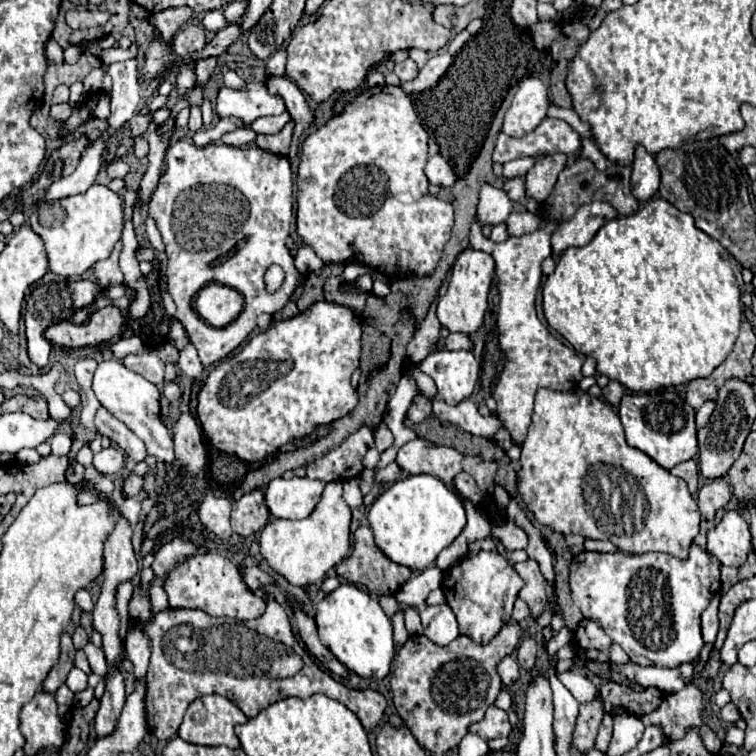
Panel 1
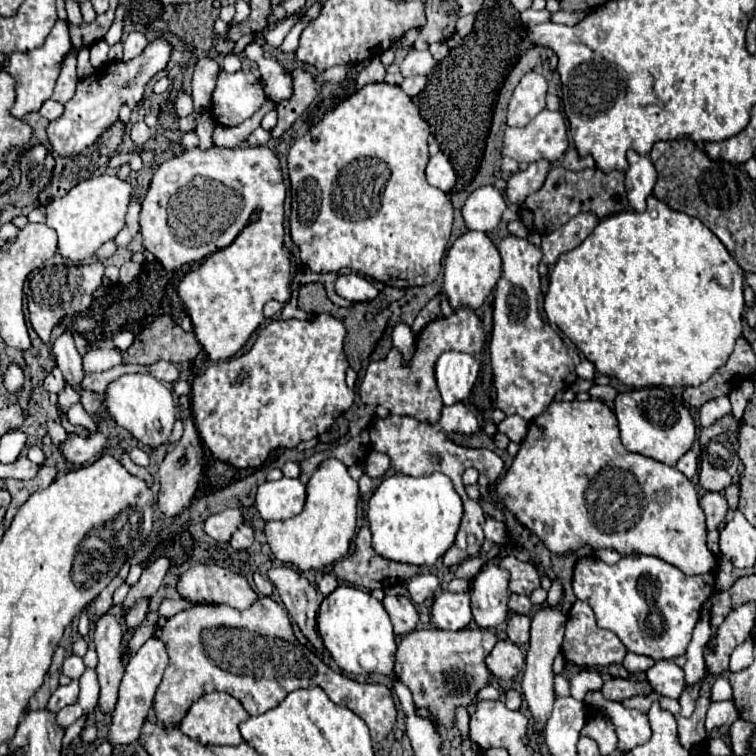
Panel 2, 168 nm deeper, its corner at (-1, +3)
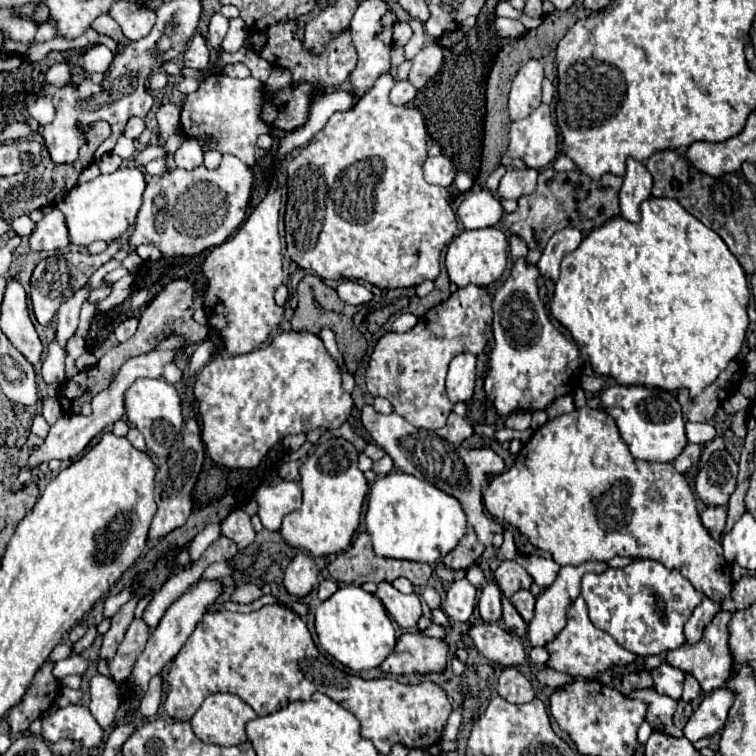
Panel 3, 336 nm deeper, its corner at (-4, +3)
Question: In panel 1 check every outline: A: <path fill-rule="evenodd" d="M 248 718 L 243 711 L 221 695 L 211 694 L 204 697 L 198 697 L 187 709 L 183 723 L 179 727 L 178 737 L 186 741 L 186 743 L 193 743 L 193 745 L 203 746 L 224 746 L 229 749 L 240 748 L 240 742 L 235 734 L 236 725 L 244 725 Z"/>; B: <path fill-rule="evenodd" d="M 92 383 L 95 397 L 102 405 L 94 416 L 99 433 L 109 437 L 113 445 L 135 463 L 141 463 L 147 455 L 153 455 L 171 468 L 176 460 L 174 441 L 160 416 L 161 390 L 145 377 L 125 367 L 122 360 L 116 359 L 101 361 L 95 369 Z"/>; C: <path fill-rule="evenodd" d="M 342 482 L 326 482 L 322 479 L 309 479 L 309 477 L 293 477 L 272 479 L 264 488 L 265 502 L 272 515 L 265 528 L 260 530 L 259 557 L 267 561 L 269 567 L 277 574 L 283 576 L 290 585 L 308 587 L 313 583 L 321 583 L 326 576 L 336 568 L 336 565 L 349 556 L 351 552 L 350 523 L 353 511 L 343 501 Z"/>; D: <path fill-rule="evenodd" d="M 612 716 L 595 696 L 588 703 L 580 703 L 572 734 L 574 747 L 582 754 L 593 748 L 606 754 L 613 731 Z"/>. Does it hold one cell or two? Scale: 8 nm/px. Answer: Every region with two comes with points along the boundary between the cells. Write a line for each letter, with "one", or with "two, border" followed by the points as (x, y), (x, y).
A: one
B: two, border (101, 406), (122, 420), (144, 444), (149, 454)
C: two, border (328, 482), (324, 486), (320, 498), (312, 511), (303, 518), (272, 518)
D: two, border (605, 712), (598, 727), (593, 744), (594, 747)

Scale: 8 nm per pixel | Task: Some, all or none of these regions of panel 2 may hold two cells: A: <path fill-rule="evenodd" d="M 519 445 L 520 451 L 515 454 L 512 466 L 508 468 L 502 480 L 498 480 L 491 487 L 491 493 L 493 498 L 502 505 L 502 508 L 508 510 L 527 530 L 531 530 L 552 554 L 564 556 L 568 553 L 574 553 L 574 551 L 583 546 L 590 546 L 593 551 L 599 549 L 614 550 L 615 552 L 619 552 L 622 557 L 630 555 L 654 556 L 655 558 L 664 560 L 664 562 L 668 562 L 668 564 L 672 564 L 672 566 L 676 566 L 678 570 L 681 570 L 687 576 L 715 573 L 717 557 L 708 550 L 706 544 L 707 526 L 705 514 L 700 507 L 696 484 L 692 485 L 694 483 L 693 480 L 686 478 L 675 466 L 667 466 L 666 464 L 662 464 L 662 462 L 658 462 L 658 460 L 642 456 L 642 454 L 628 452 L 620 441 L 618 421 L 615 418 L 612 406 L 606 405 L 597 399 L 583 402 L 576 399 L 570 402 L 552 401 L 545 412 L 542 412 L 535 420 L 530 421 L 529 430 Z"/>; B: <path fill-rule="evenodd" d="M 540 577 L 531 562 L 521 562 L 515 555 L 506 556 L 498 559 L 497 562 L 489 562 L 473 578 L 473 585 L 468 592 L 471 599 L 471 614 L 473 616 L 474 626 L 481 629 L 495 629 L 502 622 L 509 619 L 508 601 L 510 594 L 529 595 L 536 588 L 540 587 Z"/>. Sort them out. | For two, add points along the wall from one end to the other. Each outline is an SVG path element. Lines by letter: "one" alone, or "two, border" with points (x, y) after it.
A: one
B: two, border (497, 562), (509, 574), (507, 588), (511, 592)

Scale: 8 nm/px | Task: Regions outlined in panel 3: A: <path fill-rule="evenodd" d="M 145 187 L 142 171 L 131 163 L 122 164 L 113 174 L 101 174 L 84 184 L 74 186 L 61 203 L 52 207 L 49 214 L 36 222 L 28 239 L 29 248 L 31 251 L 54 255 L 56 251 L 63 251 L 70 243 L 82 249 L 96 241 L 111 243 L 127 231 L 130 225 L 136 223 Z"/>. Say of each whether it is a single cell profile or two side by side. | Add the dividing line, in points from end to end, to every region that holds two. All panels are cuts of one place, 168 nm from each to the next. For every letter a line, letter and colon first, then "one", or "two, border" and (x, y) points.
A: two, border (55, 207), (62, 213), (70, 242)

